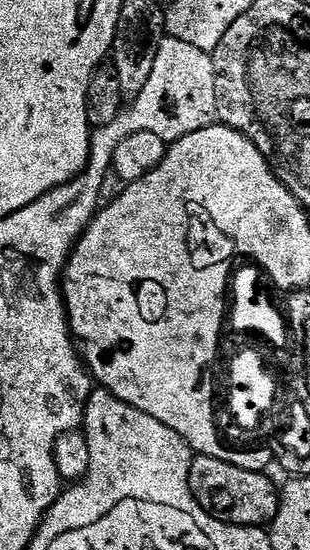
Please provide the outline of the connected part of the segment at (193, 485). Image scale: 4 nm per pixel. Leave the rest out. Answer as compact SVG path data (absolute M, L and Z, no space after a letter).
M195 455L190 461L190 489L196 502L203 508L207 516L214 516L225 524L239 524L245 528L257 528L269 525L278 513L280 488L269 480L266 472L240 470L240 466L232 466L232 462L220 462L220 458Z

